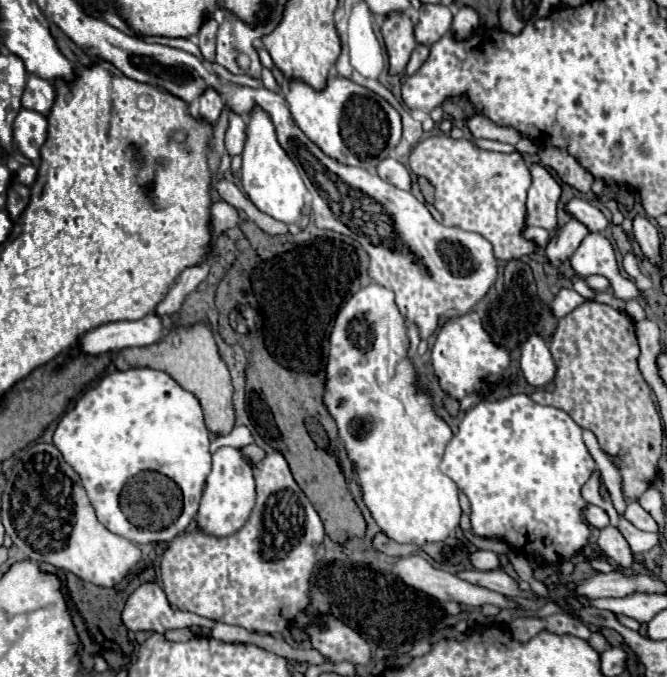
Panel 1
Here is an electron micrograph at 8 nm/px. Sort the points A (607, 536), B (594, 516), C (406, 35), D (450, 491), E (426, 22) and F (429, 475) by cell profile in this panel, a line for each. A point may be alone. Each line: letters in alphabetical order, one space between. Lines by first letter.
A
B
C
D F
E

